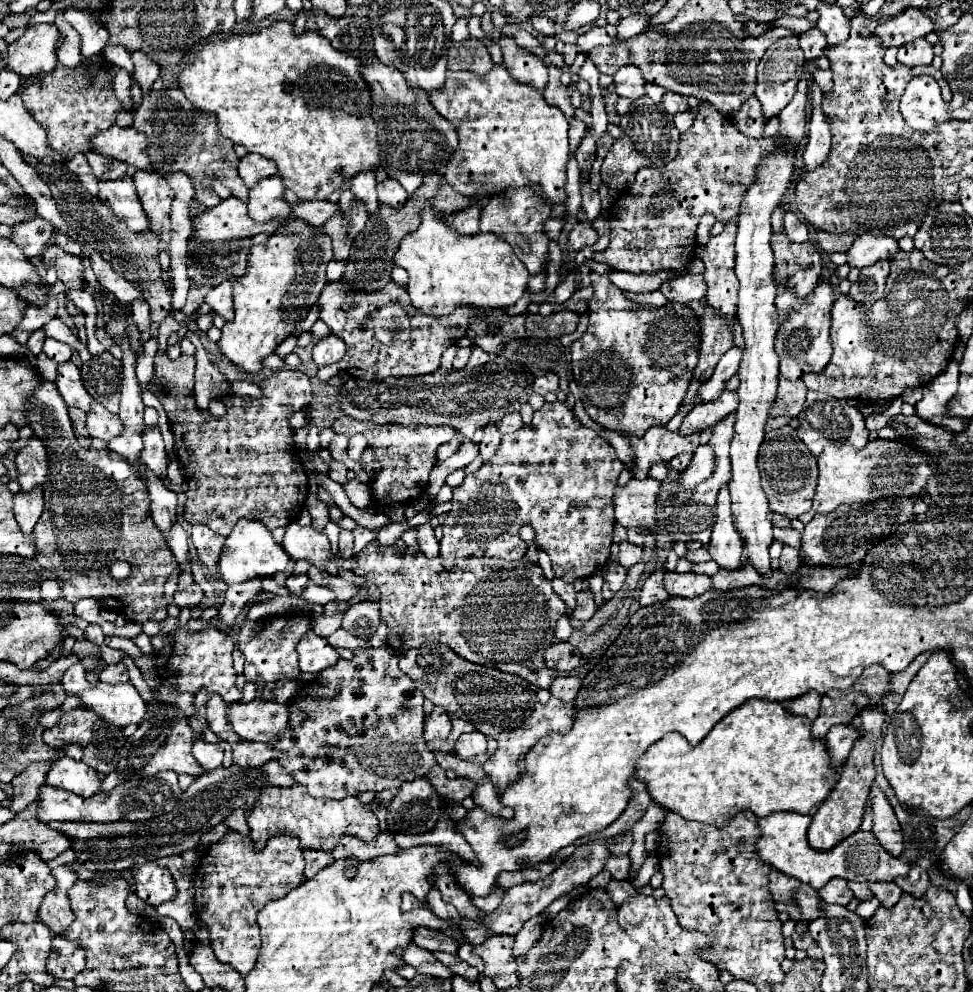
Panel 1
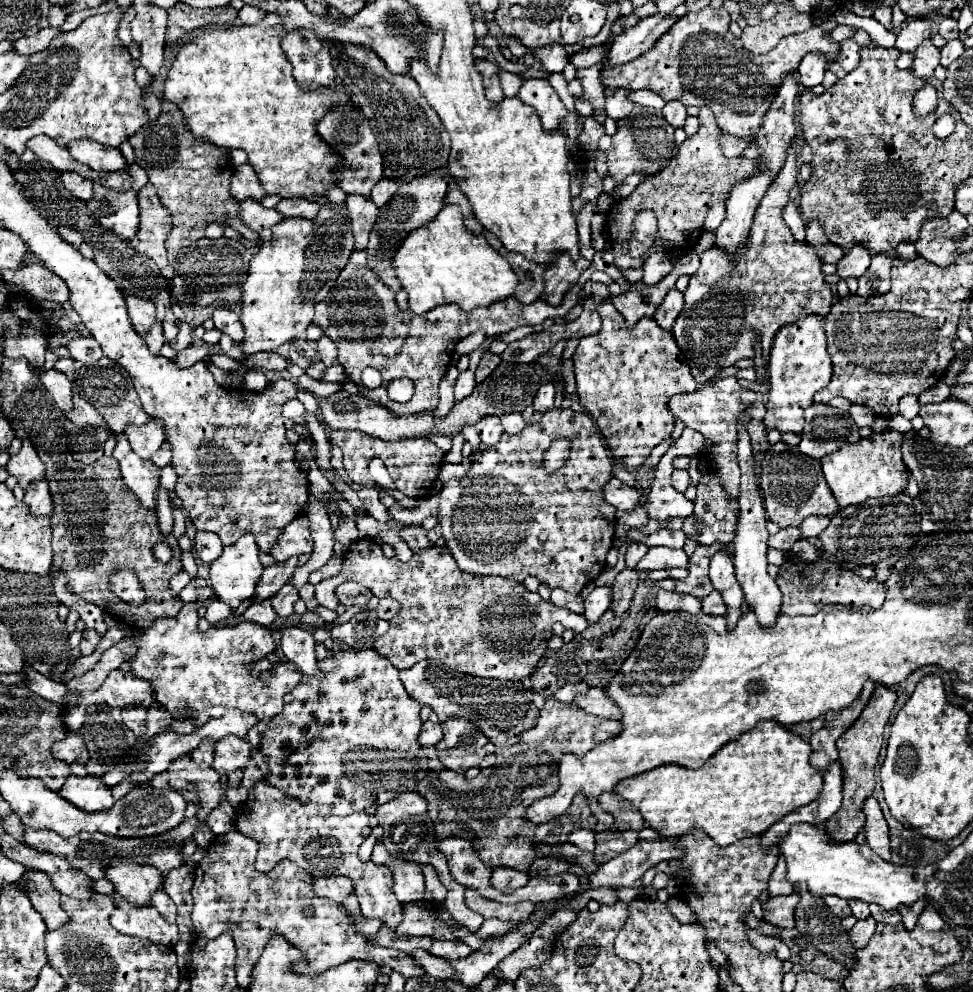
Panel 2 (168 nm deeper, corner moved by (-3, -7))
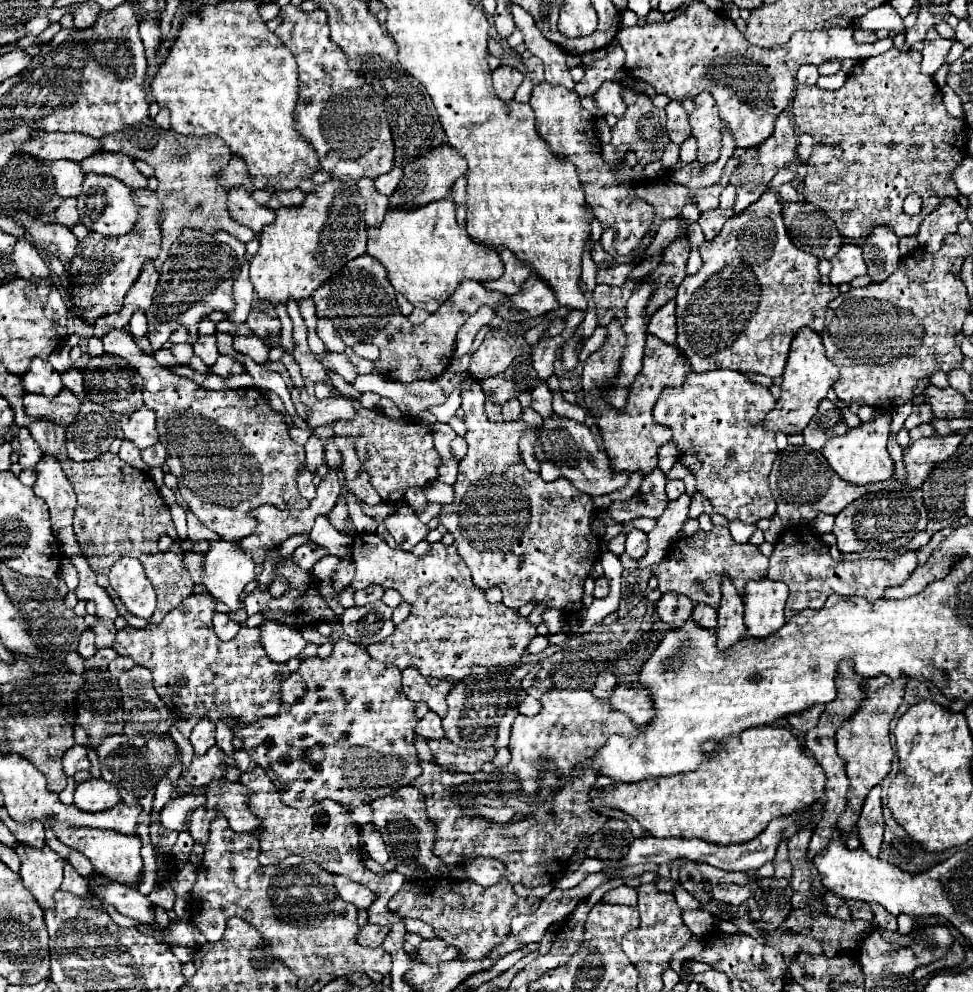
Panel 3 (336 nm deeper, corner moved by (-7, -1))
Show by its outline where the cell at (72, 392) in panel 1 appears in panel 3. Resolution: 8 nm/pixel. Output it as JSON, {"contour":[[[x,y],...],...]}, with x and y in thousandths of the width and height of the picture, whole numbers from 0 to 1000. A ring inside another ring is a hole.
{"contour":[[[33,361],[29,375],[23,381],[23,389],[31,397],[43,397],[49,401],[55,401],[64,393],[64,381],[53,373],[53,369],[47,363]]]}

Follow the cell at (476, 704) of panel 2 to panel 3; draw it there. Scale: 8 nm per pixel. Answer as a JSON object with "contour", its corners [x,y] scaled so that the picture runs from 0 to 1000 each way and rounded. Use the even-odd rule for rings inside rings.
{"contour":[[[428,673],[413,675],[413,696],[423,708],[438,708],[444,718],[452,724],[458,720],[458,700],[465,696],[465,690],[458,685],[438,683]]]}

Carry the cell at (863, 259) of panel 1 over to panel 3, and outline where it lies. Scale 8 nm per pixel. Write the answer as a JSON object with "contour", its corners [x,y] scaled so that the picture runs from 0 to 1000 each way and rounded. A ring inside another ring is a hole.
{"contour":[[[867,246],[863,254],[853,260],[853,266],[855,266],[855,272],[851,280],[853,280],[853,286],[859,286],[859,288],[890,276],[890,268],[886,262],[886,250],[878,246]]]}

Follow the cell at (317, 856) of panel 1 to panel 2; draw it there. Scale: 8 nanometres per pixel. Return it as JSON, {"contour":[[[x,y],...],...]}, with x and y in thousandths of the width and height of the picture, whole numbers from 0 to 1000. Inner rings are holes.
{"contour":[[[329,883],[329,885],[323,885],[321,895],[325,903],[351,909],[362,899],[362,887],[354,883]]]}

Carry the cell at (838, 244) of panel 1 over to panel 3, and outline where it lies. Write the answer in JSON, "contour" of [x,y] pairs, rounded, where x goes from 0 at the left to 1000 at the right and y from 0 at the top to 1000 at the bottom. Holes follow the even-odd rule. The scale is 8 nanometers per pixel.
{"contour":[[[806,204],[804,216],[808,232],[818,250],[839,258],[853,262],[865,248],[863,234],[857,224],[849,218],[847,212],[835,208],[830,204]]]}

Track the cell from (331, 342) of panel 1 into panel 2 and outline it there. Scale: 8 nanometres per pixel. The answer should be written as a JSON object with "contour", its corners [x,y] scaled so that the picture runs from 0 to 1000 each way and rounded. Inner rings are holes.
{"contour":[[[331,339],[331,341],[327,343],[327,355],[329,355],[329,363],[331,363],[335,369],[345,367],[345,349],[343,349],[343,345],[341,345],[337,339]]]}

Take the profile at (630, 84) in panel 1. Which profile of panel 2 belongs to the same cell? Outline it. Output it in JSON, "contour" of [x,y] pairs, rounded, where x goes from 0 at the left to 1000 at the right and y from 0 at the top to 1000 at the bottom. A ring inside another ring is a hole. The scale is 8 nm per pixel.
{"contour":[[[623,89],[623,115],[631,121],[639,121],[647,117],[652,111],[652,103],[647,101],[645,89]]]}

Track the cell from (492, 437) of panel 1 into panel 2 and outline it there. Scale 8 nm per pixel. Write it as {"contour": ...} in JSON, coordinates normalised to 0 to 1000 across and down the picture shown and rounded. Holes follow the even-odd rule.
{"contour":[[[497,419],[491,427],[489,427],[489,433],[495,442],[495,448],[497,452],[506,452],[514,440],[516,440],[516,427],[514,427],[514,421],[512,419]]]}

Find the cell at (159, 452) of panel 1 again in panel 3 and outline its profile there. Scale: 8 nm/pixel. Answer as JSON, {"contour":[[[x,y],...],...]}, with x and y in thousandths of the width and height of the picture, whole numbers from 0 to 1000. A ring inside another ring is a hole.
{"contour":[[[146,409],[138,417],[125,418],[123,429],[127,441],[134,446],[138,446],[142,452],[152,452],[162,446],[162,435],[160,435],[160,417]]]}

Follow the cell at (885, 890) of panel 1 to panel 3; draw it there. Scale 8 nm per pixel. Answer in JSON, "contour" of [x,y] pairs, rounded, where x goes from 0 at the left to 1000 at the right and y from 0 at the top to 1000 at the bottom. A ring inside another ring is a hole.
{"contour":[[[902,911],[896,913],[896,919],[898,919],[898,929],[900,929],[904,935],[915,938],[915,940],[921,938],[921,925],[919,925],[917,921],[913,921],[913,919],[911,919],[909,915],[904,915]]]}

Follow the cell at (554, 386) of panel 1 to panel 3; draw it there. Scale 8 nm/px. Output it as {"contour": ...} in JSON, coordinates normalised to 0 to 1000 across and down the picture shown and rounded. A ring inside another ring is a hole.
{"contour":[[[555,385],[555,387],[547,393],[545,411],[547,411],[549,415],[553,415],[557,421],[567,419],[567,395],[565,395],[565,391],[563,391],[559,385]]]}

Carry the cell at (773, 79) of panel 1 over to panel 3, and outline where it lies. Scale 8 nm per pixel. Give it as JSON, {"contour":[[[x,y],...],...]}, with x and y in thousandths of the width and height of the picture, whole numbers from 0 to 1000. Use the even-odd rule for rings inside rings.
{"contour":[[[804,113],[804,115],[800,117],[800,121],[798,121],[798,129],[795,129],[793,137],[791,137],[787,143],[783,143],[781,147],[769,149],[769,151],[758,159],[758,167],[756,167],[756,171],[754,171],[752,177],[750,177],[750,185],[754,185],[754,188],[756,188],[756,194],[758,194],[756,206],[754,206],[754,214],[756,214],[756,216],[761,216],[763,212],[767,212],[773,204],[777,204],[777,202],[781,200],[781,196],[787,194],[789,183],[793,181],[793,177],[795,177],[802,169],[810,167],[810,165],[818,159],[818,147],[820,147],[820,137],[818,137],[818,133],[816,133],[816,127],[814,127],[812,119],[810,119],[810,115]]]}

